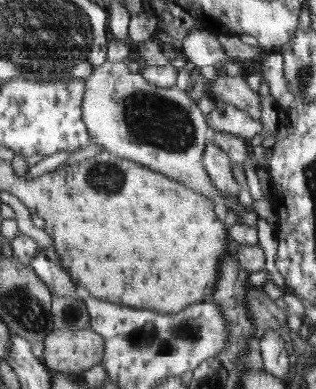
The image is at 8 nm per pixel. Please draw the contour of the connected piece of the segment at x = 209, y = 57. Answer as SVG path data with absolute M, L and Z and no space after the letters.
M193 28L184 38L182 48L187 60L197 67L214 67L224 62L232 62L223 52L223 46L219 44L217 34L210 30Z

